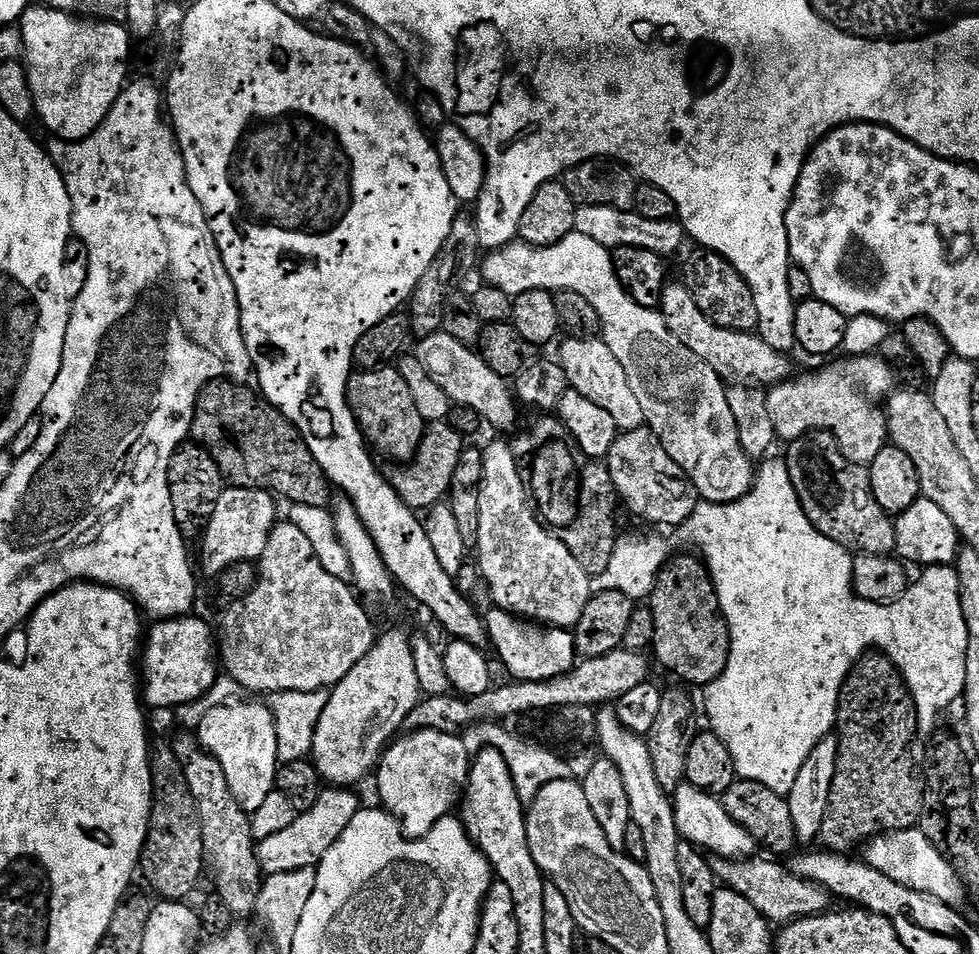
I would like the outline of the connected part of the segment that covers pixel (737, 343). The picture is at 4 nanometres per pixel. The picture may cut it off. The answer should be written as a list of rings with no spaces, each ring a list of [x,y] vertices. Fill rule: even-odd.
[[[670,282],[664,288],[658,309],[664,317],[666,326],[686,350],[698,354],[706,366],[710,366],[725,382],[743,382],[749,386],[773,386],[781,384],[793,375],[789,357],[782,352],[776,352],[755,331],[735,332],[726,330],[706,318],[702,310],[688,293],[688,287],[683,282]]]

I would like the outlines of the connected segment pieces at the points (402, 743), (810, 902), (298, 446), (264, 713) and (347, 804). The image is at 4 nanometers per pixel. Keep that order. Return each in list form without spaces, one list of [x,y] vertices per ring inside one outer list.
[[[434,730],[408,732],[380,757],[375,773],[376,784],[380,787],[379,803],[389,816],[395,818],[405,836],[425,836],[439,820],[453,811],[455,804],[457,807],[468,783],[469,767],[470,753],[459,735]]]
[[[716,858],[711,861],[717,881],[725,888],[732,888],[754,906],[765,920],[776,926],[791,924],[793,920],[801,920],[807,916],[821,916],[829,911],[830,893],[822,886],[801,876],[795,876],[790,870],[775,864],[772,860],[756,860],[757,858],[741,858],[726,860]]]
[[[212,380],[200,392],[194,410],[191,439],[205,448],[218,462],[218,470],[225,481],[240,486],[247,481],[249,485],[261,490],[271,490],[281,501],[288,500],[289,505],[318,506],[328,508],[328,491],[330,485],[328,475],[321,470],[314,454],[306,446],[299,430],[285,418],[280,411],[255,387],[248,388],[247,383],[235,384],[233,380]]]
[[[229,702],[212,708],[204,715],[198,729],[200,746],[210,752],[222,766],[230,794],[246,813],[253,813],[266,802],[266,794],[276,787],[276,770],[280,764],[278,734],[272,717],[272,709],[264,704],[240,704]]]
[[[328,786],[323,789],[310,810],[299,813],[282,830],[282,834],[270,834],[270,838],[259,841],[256,846],[256,862],[264,876],[274,874],[286,874],[290,870],[302,870],[303,868],[316,868],[320,860],[342,838],[342,830],[350,826],[354,814],[358,814],[362,807],[362,801],[355,796],[351,787],[338,788]]]

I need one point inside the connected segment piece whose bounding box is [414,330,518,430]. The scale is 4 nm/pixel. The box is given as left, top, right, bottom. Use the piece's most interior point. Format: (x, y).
(461, 371)

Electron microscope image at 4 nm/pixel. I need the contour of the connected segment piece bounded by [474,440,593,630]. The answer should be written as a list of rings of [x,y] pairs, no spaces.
[[[492,440],[482,448],[482,483],[478,498],[478,538],[474,551],[480,555],[478,559],[479,575],[483,583],[488,583],[488,592],[492,595],[492,604],[503,608],[514,616],[528,622],[539,622],[553,628],[575,629],[583,608],[587,606],[589,597],[593,595],[592,580],[588,572],[578,566],[578,558],[558,542],[548,529],[540,523],[535,511],[530,507],[530,493],[522,475],[518,457],[512,452],[512,444],[504,440]]]

